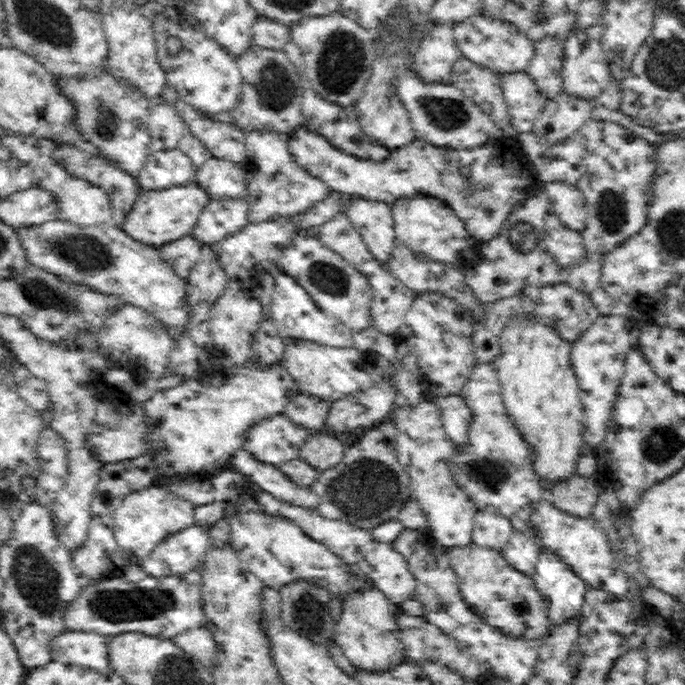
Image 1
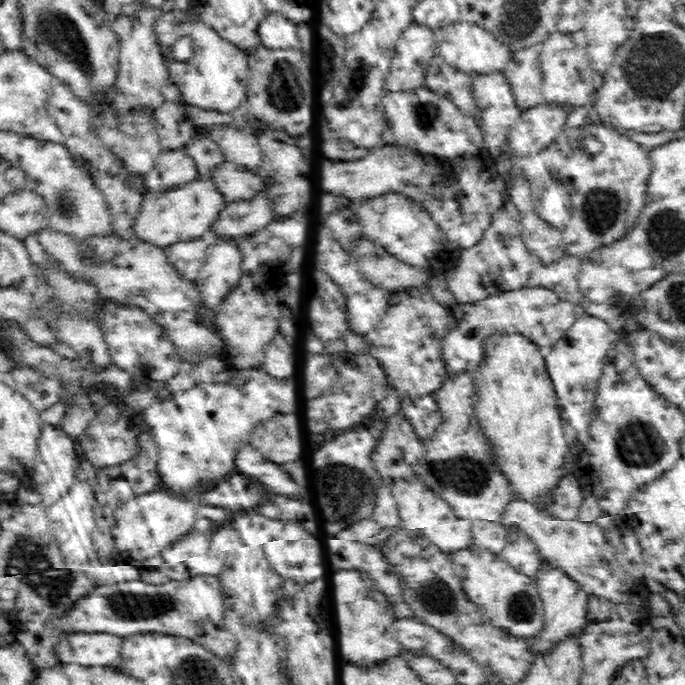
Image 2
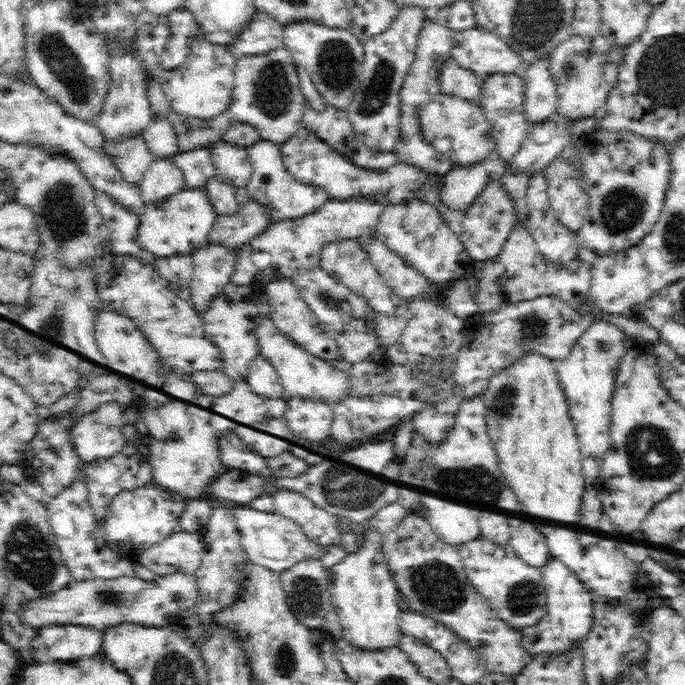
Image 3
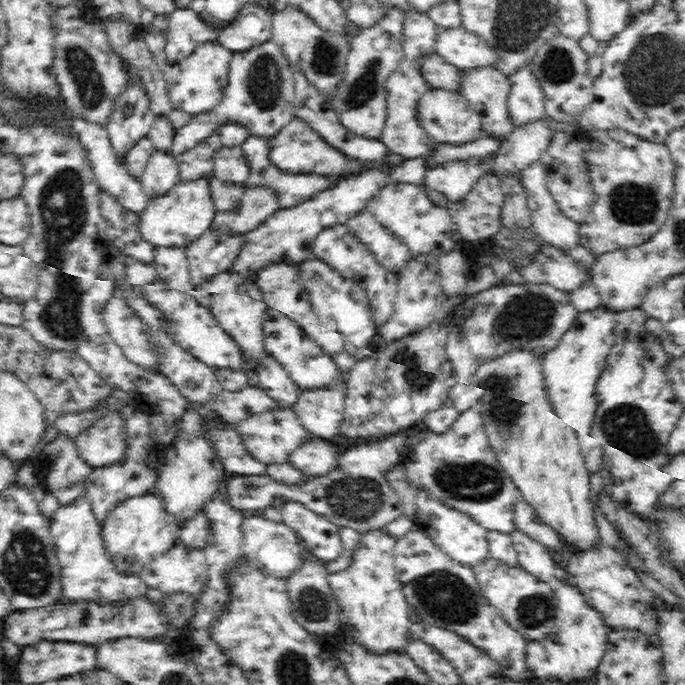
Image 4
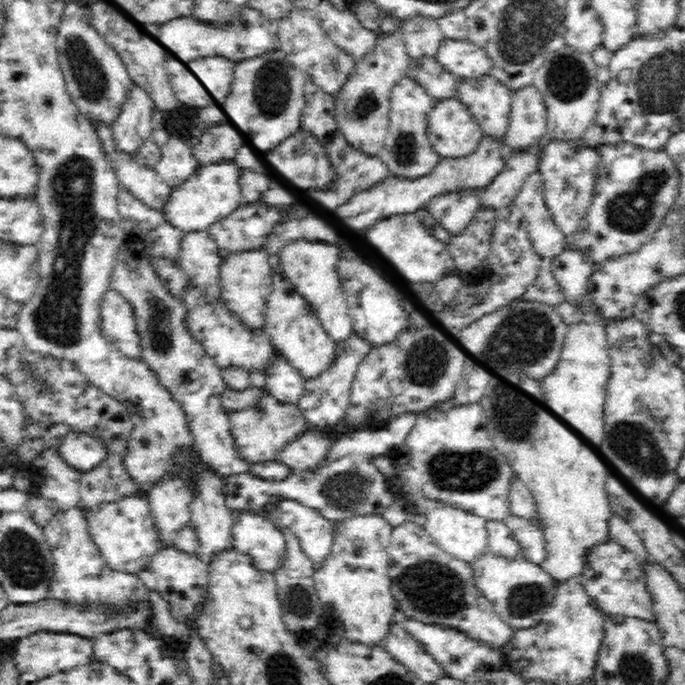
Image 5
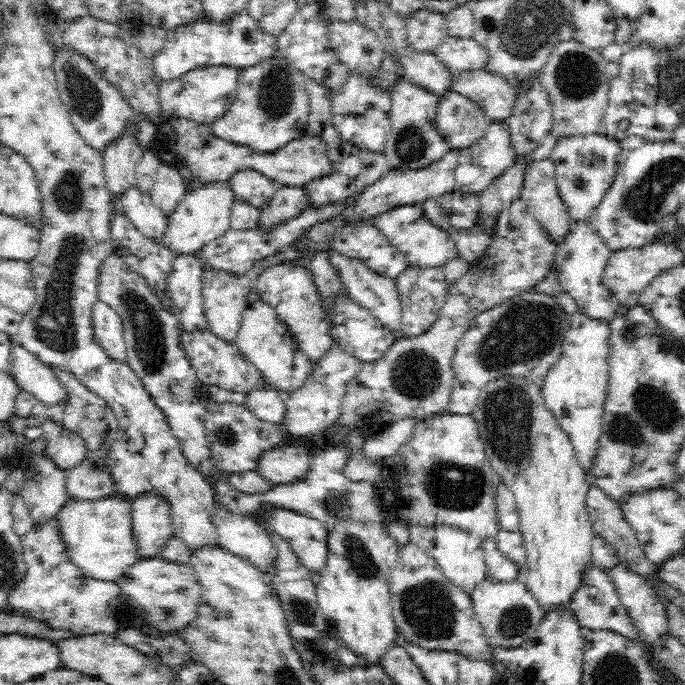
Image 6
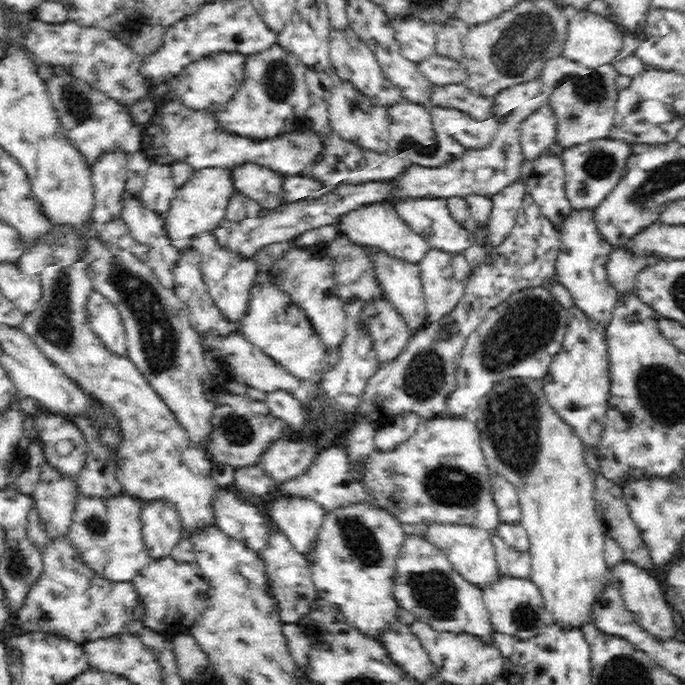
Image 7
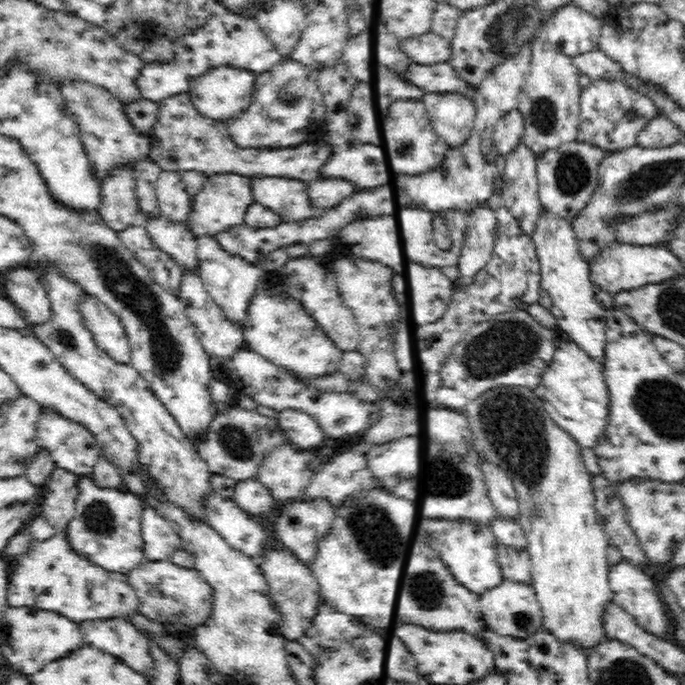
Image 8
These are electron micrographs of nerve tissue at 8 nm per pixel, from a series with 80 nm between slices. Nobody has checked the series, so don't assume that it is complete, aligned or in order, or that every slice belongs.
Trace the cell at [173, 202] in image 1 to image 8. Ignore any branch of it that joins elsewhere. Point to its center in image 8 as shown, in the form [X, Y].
[221, 205]

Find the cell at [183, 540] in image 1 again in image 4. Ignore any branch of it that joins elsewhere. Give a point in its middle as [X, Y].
[183, 568]

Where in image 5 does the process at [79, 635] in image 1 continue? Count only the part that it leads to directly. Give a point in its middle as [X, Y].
[38, 657]

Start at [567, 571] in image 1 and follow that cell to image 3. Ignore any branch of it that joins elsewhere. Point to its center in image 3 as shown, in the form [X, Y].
[568, 616]

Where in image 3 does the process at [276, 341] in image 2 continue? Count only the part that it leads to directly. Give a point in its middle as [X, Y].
[263, 377]

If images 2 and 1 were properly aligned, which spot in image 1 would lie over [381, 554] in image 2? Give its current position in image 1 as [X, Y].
[386, 554]

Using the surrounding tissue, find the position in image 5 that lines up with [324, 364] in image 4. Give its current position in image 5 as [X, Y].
[330, 349]

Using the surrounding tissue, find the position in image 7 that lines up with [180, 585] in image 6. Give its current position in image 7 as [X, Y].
[189, 579]

